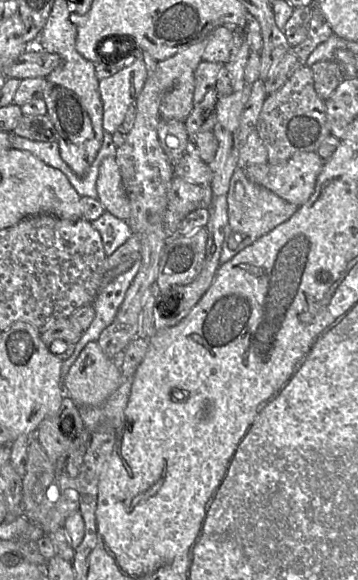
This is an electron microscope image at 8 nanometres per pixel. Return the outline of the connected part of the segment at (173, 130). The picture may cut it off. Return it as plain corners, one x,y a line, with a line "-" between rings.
162,118
157,133
165,154
173,164
187,154
188,133
185,122

